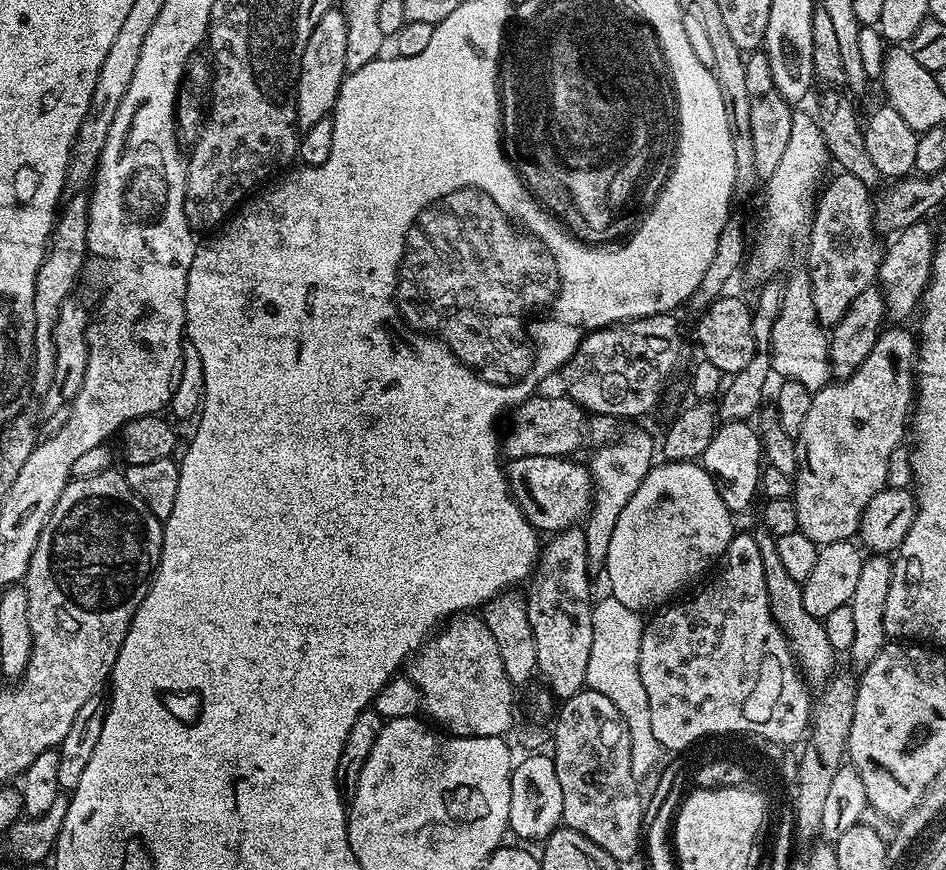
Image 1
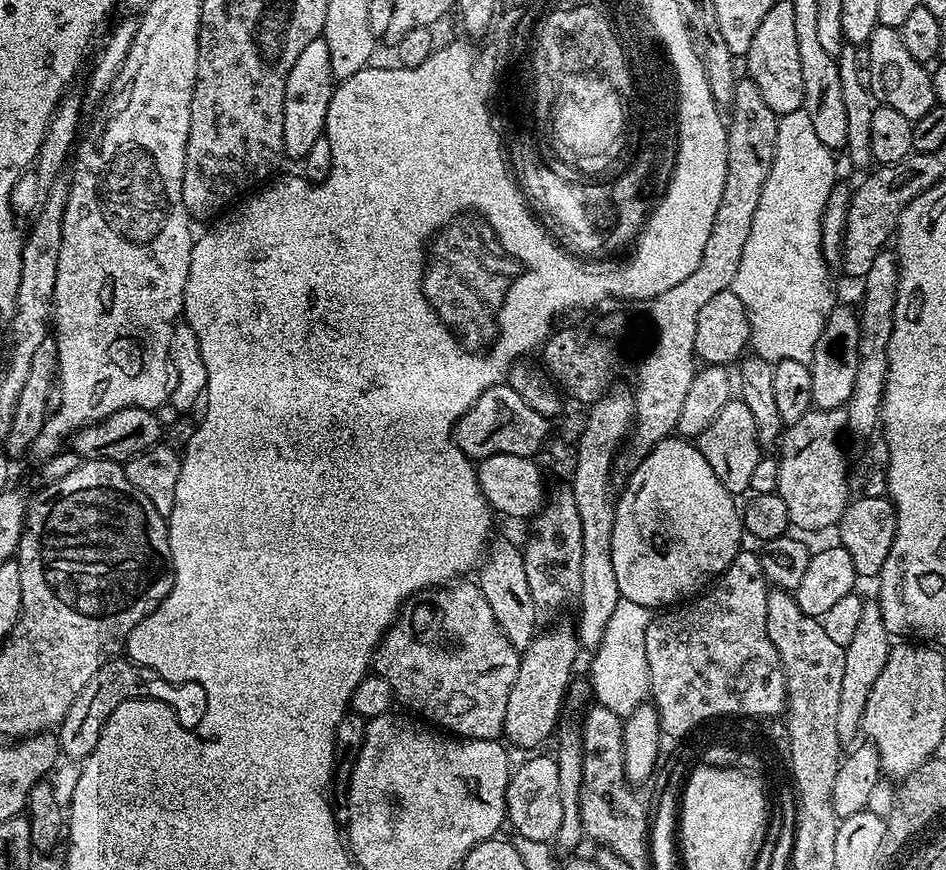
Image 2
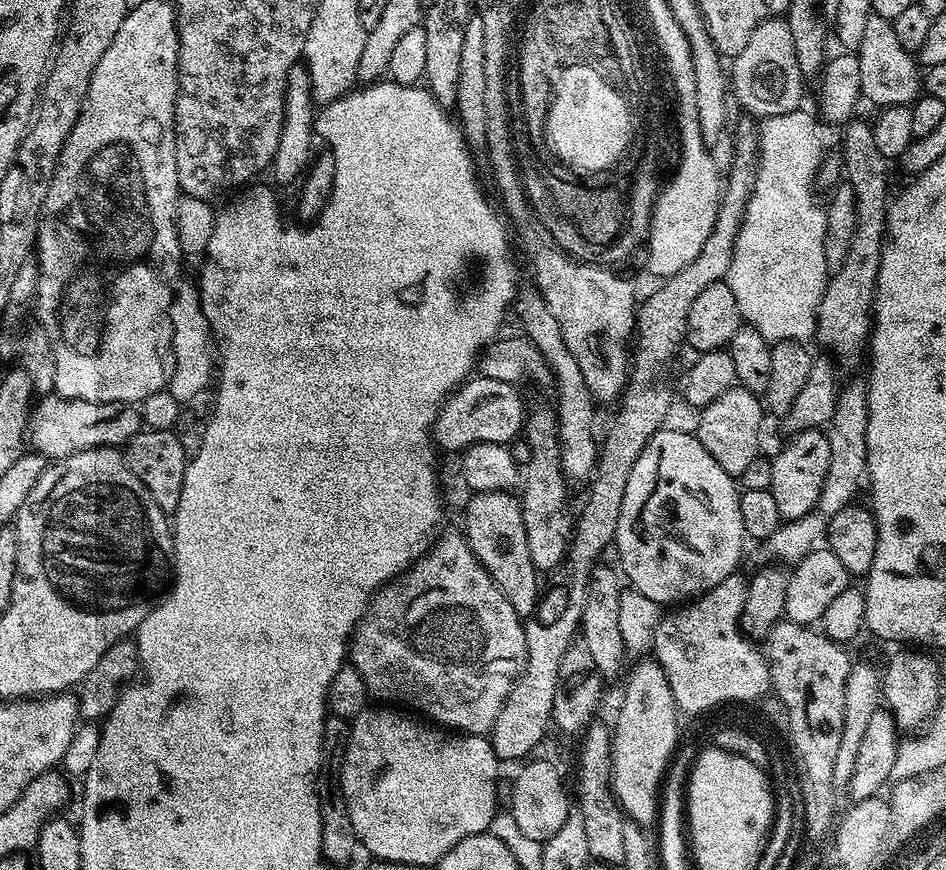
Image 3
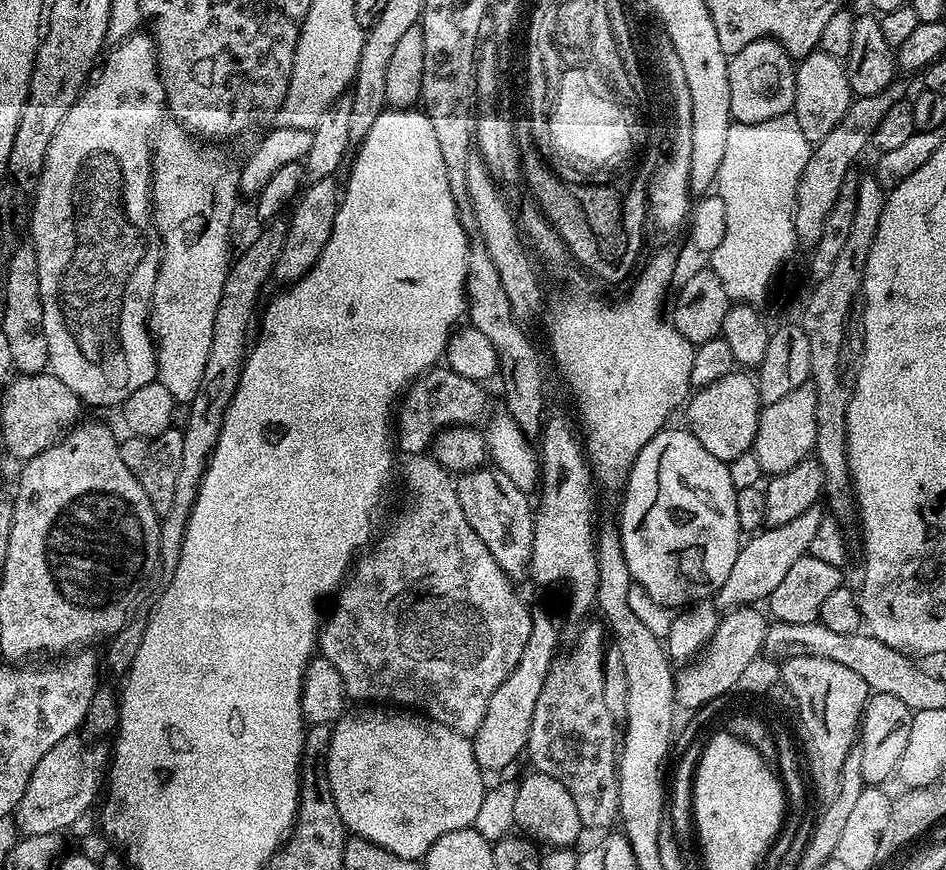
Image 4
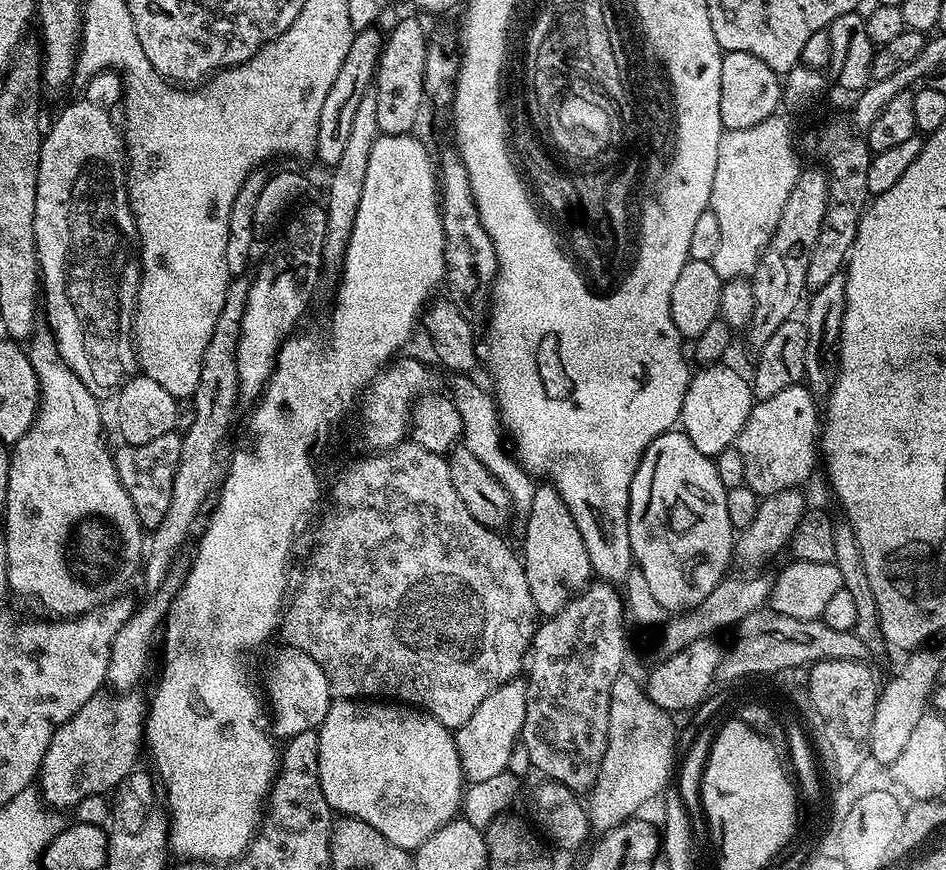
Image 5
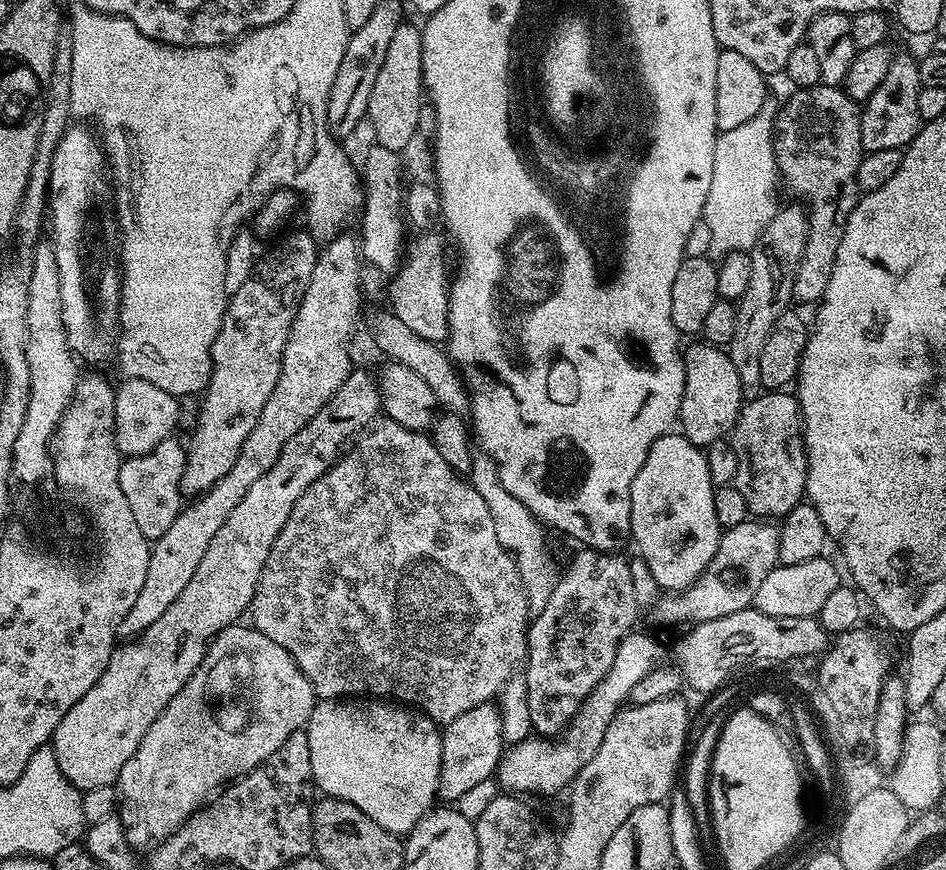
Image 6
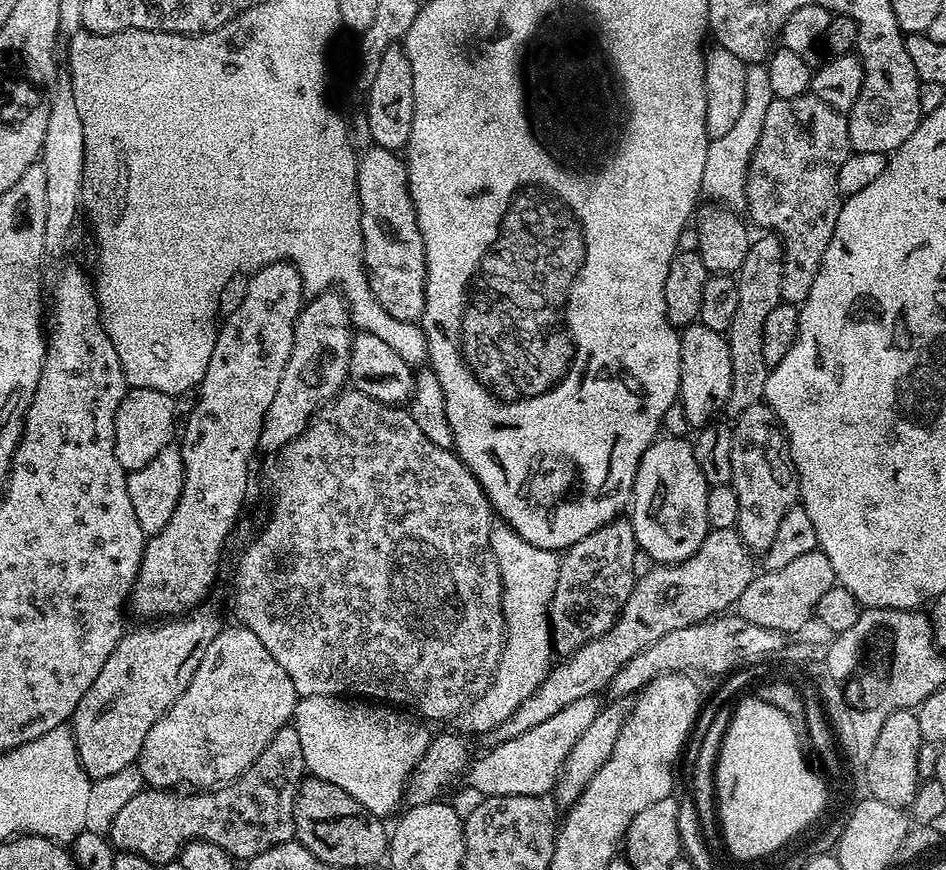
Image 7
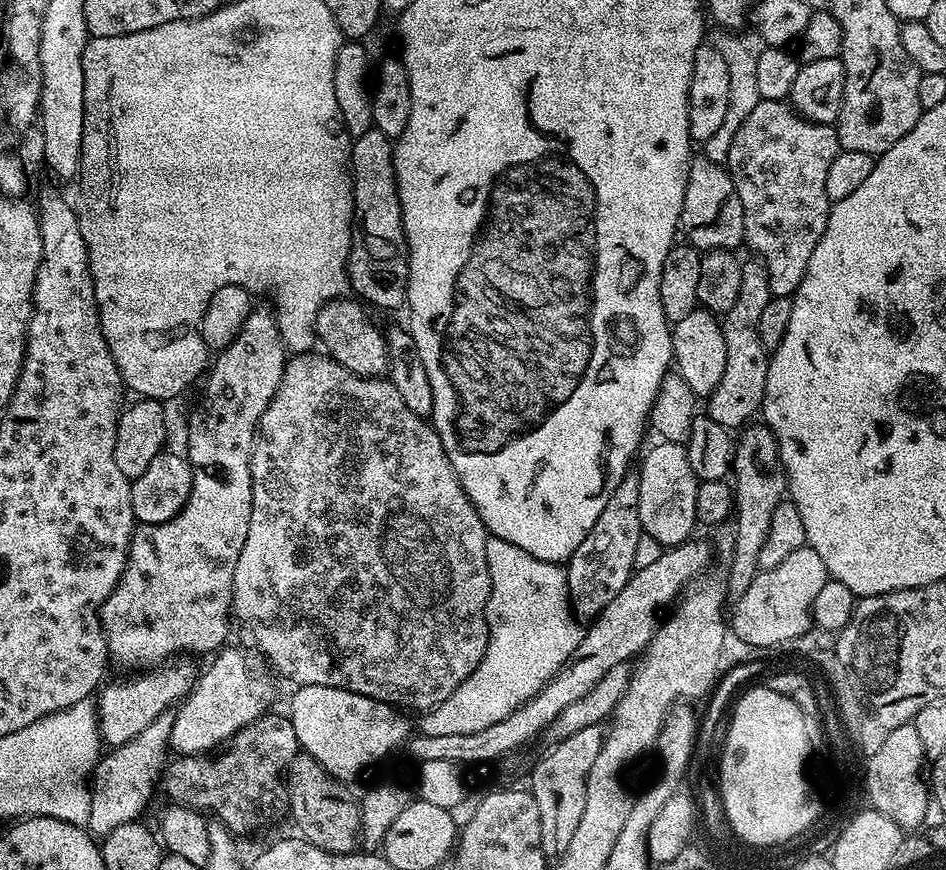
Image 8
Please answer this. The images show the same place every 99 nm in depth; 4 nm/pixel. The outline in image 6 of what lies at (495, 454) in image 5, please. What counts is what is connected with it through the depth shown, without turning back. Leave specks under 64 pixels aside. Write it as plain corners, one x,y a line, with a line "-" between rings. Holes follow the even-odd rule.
391,310
385,311
385,316
376,324
376,344
388,355
385,357
389,361
414,370
418,378
423,378
426,386
434,390
434,398
441,409
461,414
469,411
468,390
464,387
463,380
460,379
456,365
452,363
447,351
441,345
430,342
426,338
418,338
414,330
409,330
403,322
398,322
398,318
-
487,452
475,453
470,482
474,490
482,494
490,510
490,518
494,518
494,531
498,533
498,542
502,542
502,546
516,562
516,569
520,571
520,580
524,583
524,592
528,595
529,609
539,614
542,606
546,606
558,579
558,568
552,565
552,560
548,557
548,548
544,545
545,529
536,519
536,515
526,506
522,506
522,502
518,502
518,498
514,498
514,494
510,494
506,486
502,486
496,463
488,457

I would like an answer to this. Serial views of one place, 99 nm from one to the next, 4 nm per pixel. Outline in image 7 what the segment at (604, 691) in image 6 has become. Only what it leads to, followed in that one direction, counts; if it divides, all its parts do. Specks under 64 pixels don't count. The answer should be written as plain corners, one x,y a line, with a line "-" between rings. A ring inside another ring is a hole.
587,696
572,702
539,726
534,726
524,734
510,739
509,742
493,745
488,753
482,755
468,766
464,782
474,787
486,797
539,796
555,789
560,768
566,755
573,749
583,731
594,722
600,709
598,698

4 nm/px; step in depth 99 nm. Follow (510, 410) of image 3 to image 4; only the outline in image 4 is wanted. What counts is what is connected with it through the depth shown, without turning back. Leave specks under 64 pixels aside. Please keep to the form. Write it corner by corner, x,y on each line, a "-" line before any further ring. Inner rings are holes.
450,367
429,368
412,381
399,401
394,416
395,447
399,451
401,448
408,452
409,457
418,456
429,451
430,445
443,428
452,428
456,424
479,425
490,412
484,388
481,381
462,378
462,374
454,374

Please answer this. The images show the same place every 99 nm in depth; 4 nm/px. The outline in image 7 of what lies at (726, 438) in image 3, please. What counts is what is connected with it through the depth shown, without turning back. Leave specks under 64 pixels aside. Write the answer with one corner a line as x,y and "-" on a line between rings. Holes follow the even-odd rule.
699,322
688,325
680,332
680,395
678,397
680,409
686,414
688,425
705,426
712,424
719,417
716,415
727,409
731,385
732,363
730,362
730,346
727,335
718,330
710,330
710,326

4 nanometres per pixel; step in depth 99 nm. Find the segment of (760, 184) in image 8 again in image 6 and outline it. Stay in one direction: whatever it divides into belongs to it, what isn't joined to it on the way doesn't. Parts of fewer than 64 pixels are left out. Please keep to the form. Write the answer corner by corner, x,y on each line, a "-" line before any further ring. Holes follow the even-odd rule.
818,83
793,93
785,104
779,105
772,145
783,187
785,184
794,195
801,196
796,198
803,201
808,213
808,237
794,274
792,299
797,305
815,305
826,294
842,230
846,230
846,222
862,195
855,180
859,162
866,155
860,129
862,108
848,97
843,87

